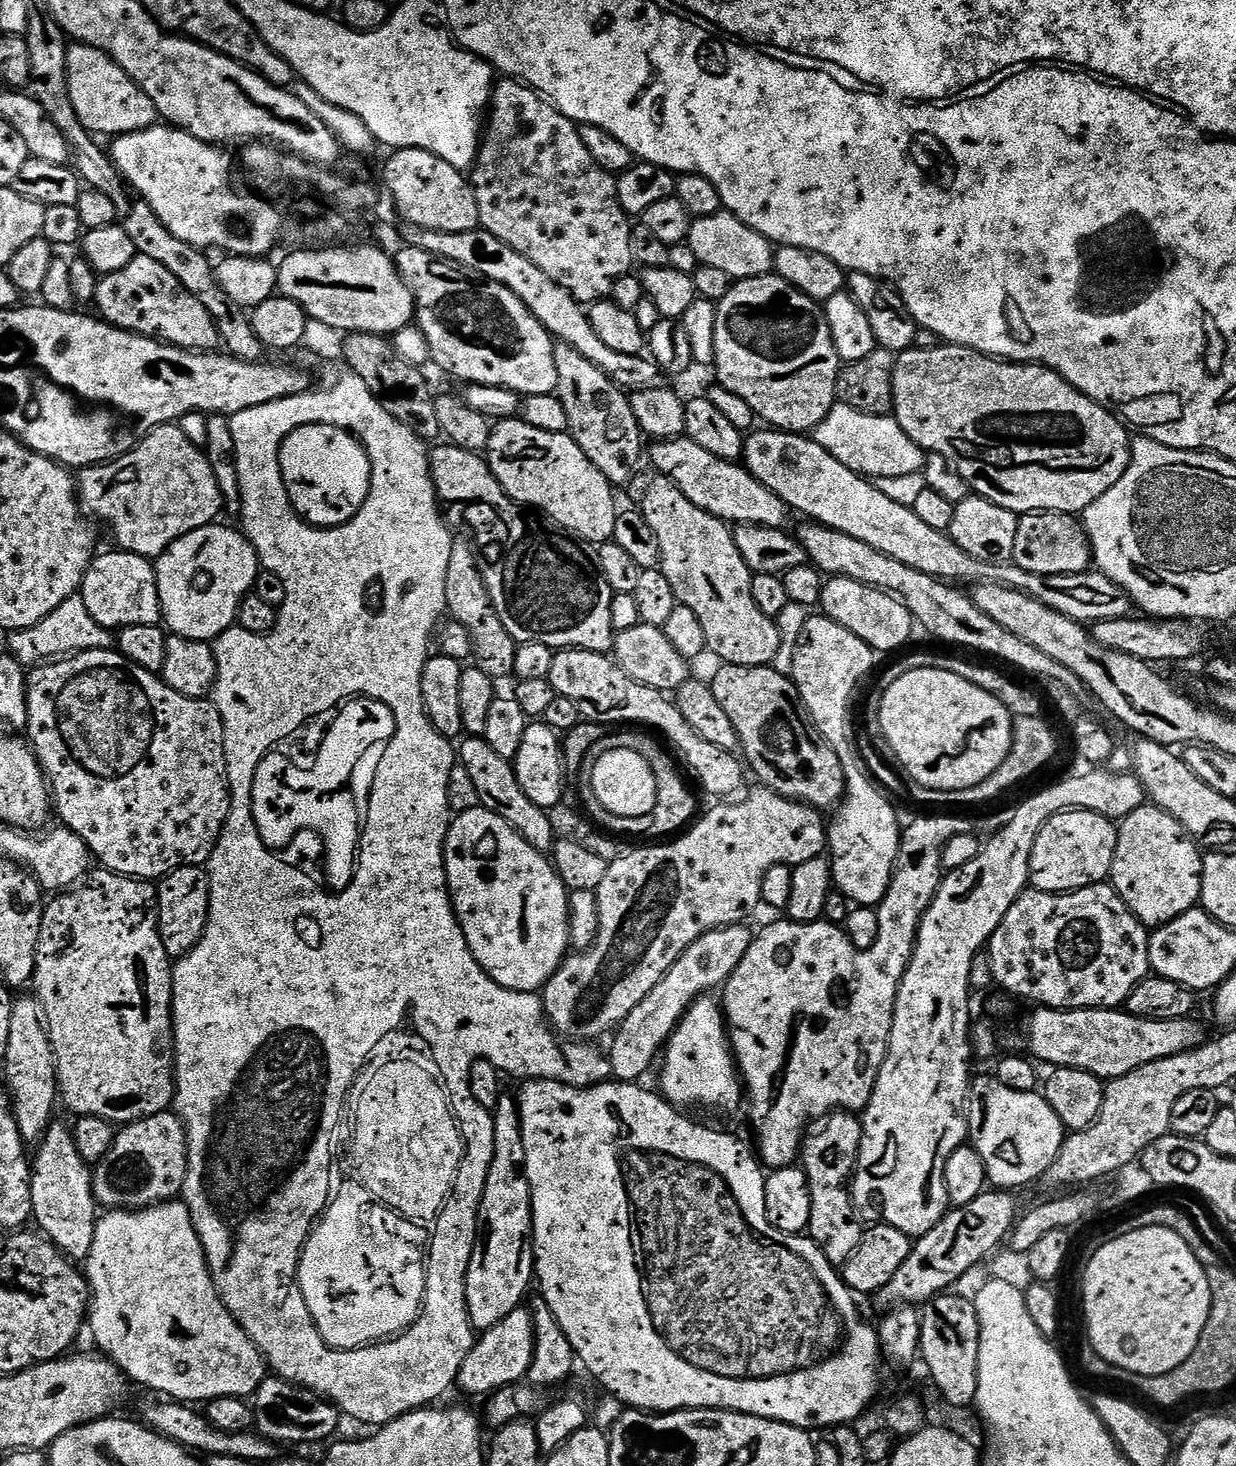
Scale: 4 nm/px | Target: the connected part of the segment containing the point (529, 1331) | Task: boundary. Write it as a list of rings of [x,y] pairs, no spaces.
[[[524,1306],[514,1309],[492,1328],[483,1333],[472,1346],[470,1354],[459,1370],[455,1387],[468,1396],[487,1398],[499,1388],[510,1388],[521,1383],[528,1374],[536,1351],[536,1329],[531,1311]]]

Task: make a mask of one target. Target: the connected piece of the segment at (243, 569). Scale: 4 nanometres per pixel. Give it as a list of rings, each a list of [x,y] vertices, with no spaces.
[[[223,522],[207,524],[205,528],[199,528],[178,538],[161,556],[155,557],[154,567],[160,611],[167,631],[187,640],[205,642],[215,641],[216,637],[237,623],[240,603],[255,589],[256,580],[262,571],[260,555],[256,553],[255,546],[249,542],[243,531],[236,529],[235,532],[234,529],[227,528]]]

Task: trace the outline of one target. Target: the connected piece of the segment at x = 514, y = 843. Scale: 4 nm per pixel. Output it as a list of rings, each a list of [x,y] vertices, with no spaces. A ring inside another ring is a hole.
[[[481,806],[474,810],[459,813],[449,823],[448,837],[444,843],[444,869],[448,879],[448,892],[452,895],[452,906],[456,909],[456,920],[460,923],[462,934],[466,938],[474,958],[482,966],[482,970],[486,970],[486,974],[490,974],[490,978],[494,978],[494,982],[498,982],[503,988],[509,988],[515,992],[536,992],[543,989],[548,979],[560,969],[561,964],[564,963],[570,952],[568,942],[569,891],[568,887],[562,882],[560,875],[556,873],[556,865],[545,853],[534,850],[534,846],[530,846],[530,842],[526,842],[526,838],[522,838],[522,834],[518,834],[518,830],[514,830],[514,826],[510,826],[510,822],[506,822],[498,814],[494,814],[490,809]]]

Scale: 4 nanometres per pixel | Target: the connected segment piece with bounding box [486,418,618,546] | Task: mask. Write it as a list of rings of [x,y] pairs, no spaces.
[[[523,418],[498,420],[492,424],[486,459],[502,490],[517,504],[549,516],[593,546],[612,540],[618,515],[614,485],[568,432],[538,430]]]

